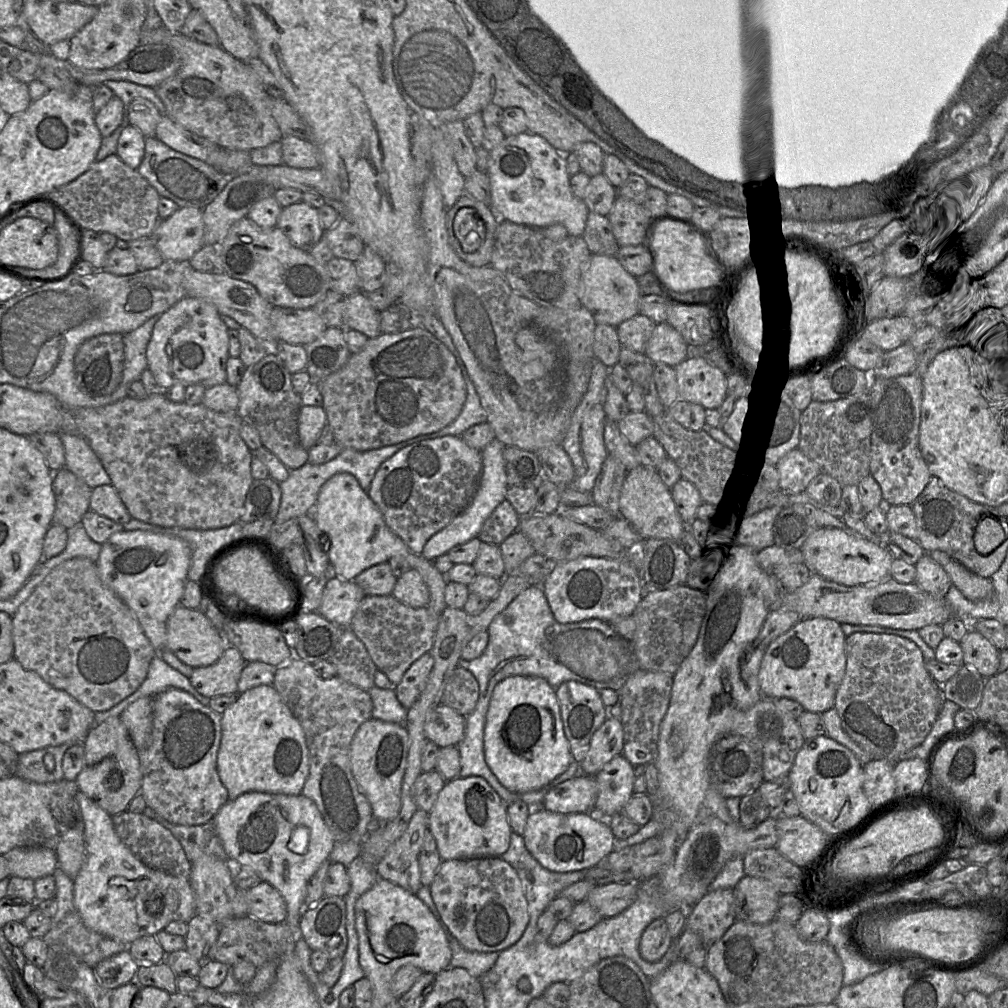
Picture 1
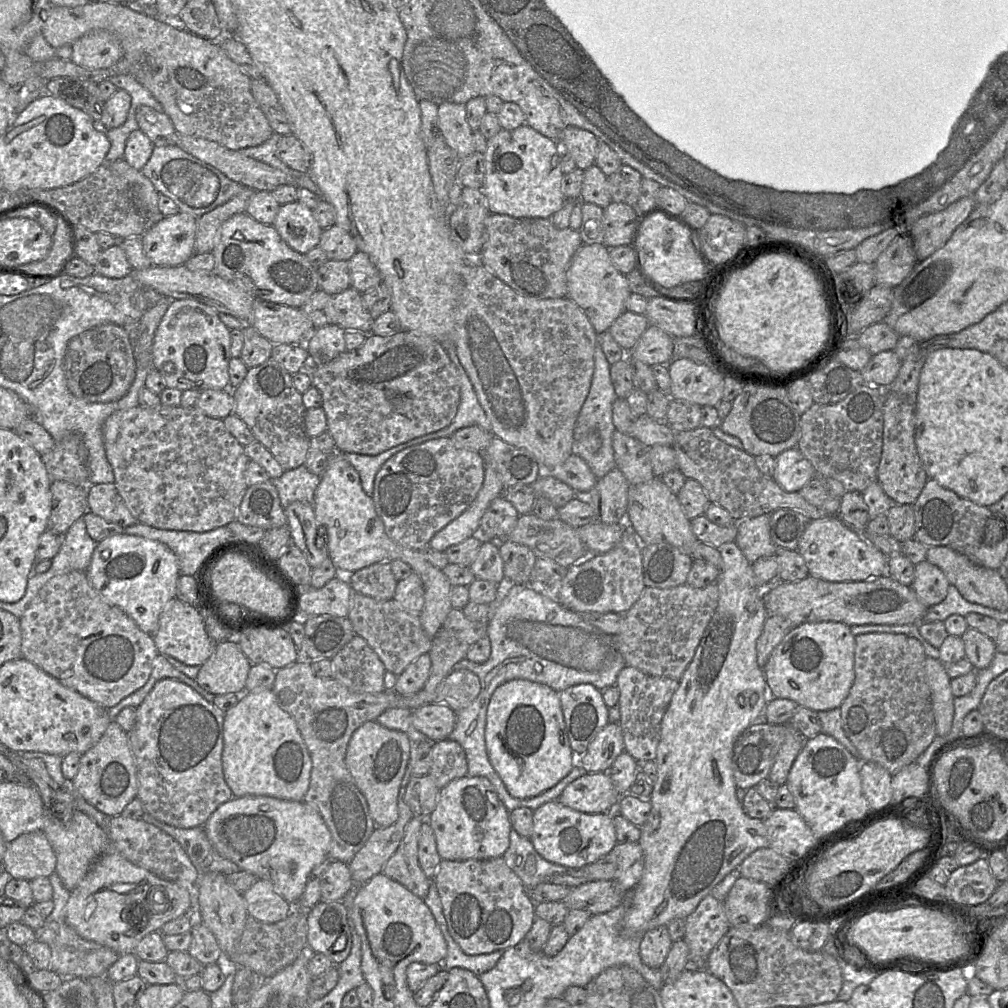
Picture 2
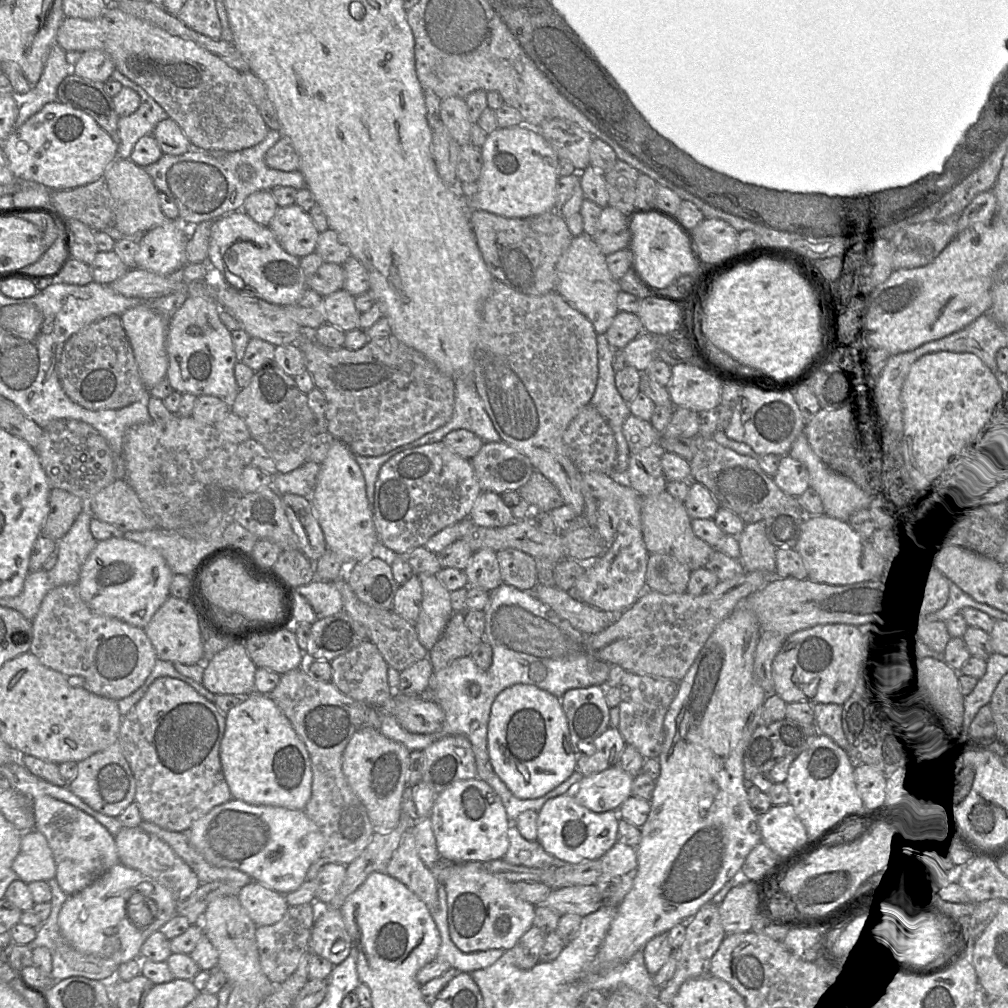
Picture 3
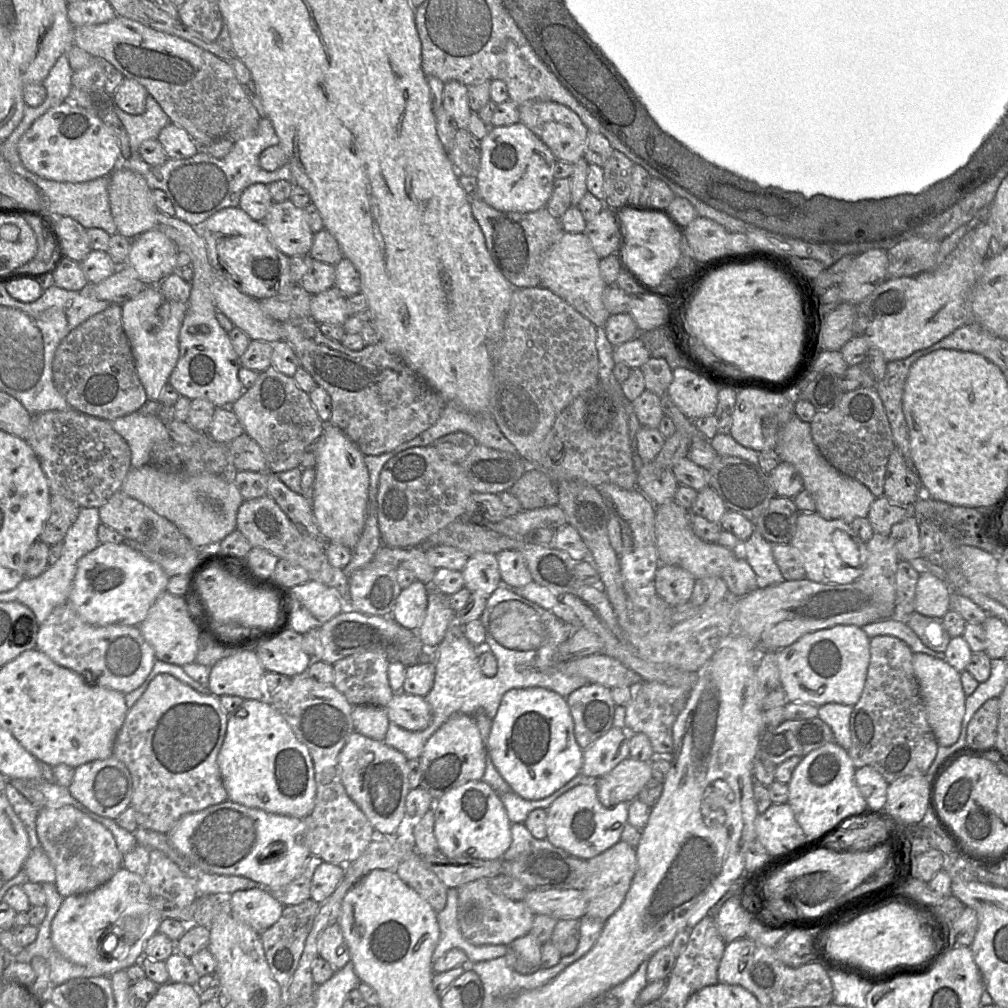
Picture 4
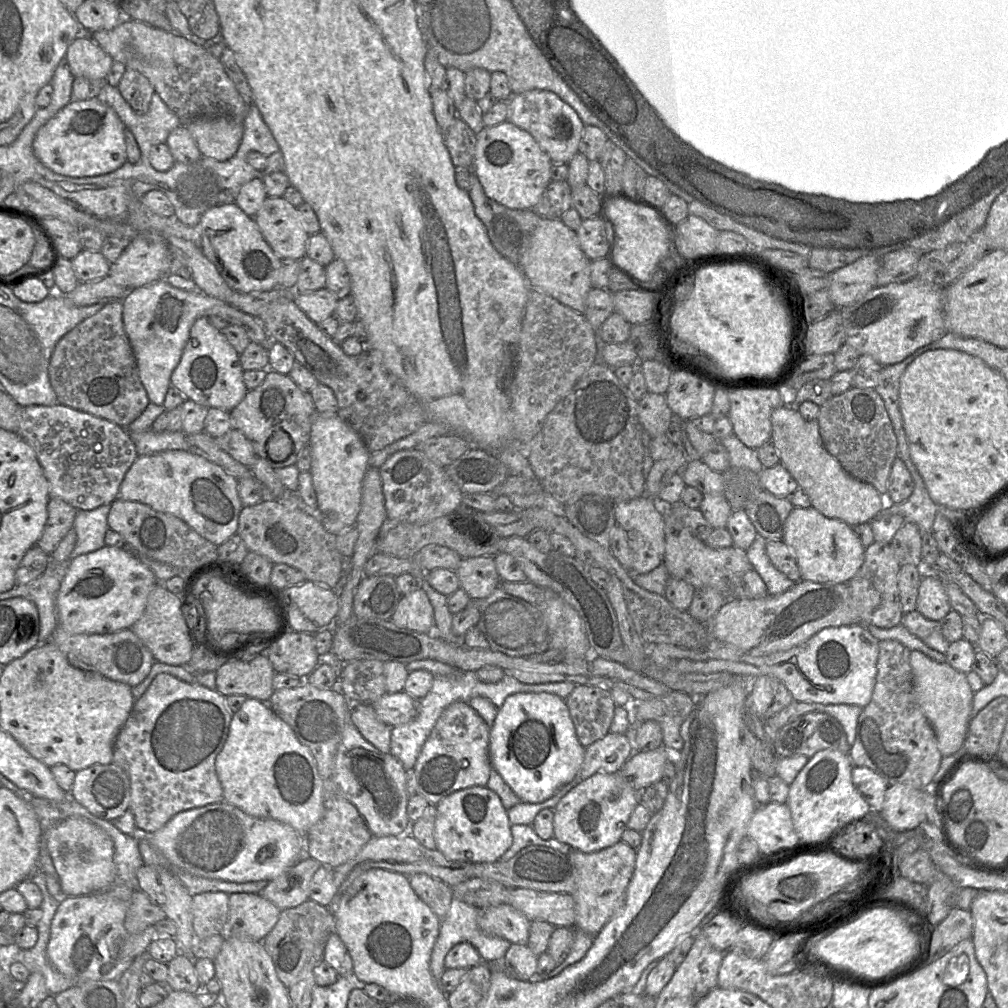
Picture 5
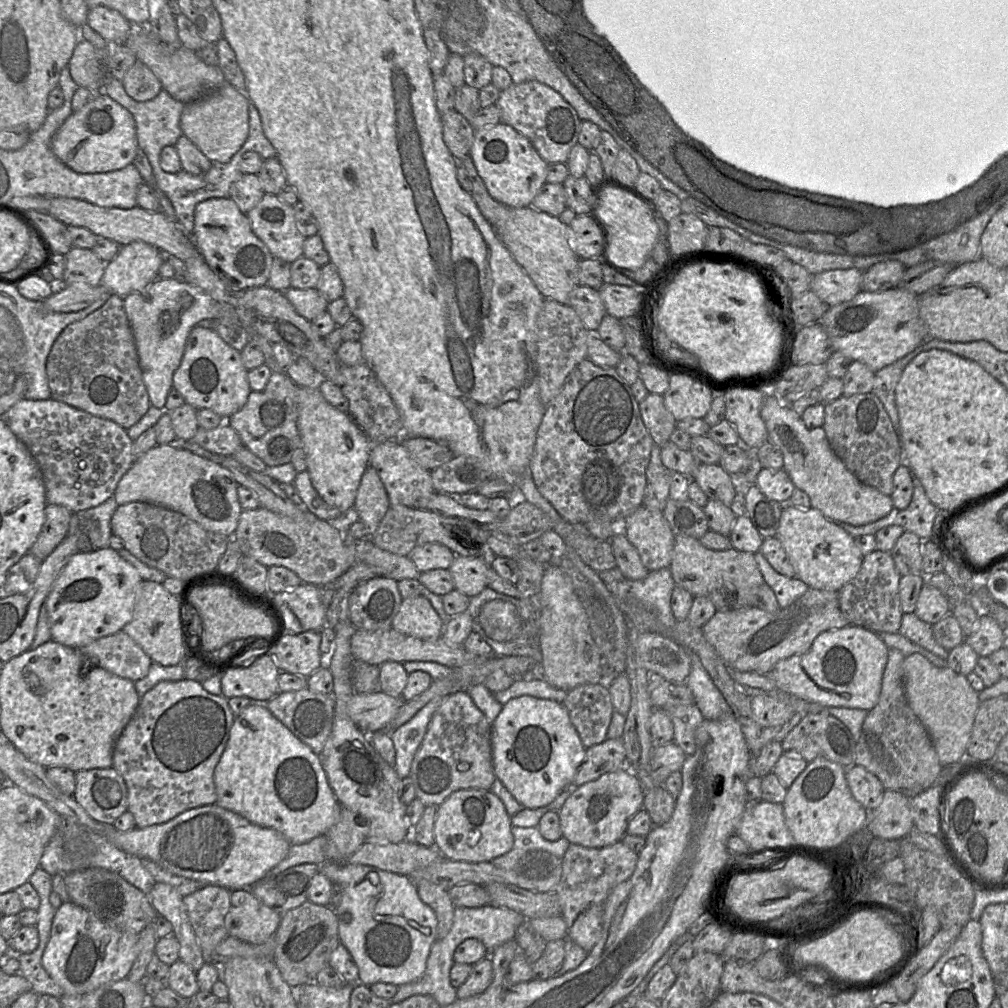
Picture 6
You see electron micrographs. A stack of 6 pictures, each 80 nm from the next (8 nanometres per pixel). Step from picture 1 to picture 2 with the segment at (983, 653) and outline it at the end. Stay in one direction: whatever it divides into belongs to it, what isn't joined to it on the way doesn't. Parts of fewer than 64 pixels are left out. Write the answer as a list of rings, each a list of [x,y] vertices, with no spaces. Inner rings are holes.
[[[969,626],[961,639],[964,643],[965,658],[971,662],[975,670],[982,670],[991,664],[997,652],[995,641]]]

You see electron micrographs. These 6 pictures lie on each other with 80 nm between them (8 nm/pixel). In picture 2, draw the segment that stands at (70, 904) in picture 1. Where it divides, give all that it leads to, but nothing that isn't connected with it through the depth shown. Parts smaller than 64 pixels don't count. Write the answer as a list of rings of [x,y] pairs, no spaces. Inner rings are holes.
[[[52,873],[49,877],[53,888],[52,901],[54,908],[45,919],[44,925],[35,931],[35,940],[46,943],[51,950],[50,970],[62,978],[79,977],[88,979],[91,977],[105,977],[108,968],[119,958],[114,950],[93,941],[80,937],[65,921],[65,907],[71,891],[63,885],[60,877]]]

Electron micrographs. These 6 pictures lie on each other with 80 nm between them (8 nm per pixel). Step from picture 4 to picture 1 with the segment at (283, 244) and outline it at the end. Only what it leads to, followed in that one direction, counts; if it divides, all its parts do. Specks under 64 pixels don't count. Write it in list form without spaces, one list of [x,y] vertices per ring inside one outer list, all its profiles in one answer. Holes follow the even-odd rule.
[[[302,200],[282,208],[277,227],[297,248],[310,251],[323,237],[318,209]]]

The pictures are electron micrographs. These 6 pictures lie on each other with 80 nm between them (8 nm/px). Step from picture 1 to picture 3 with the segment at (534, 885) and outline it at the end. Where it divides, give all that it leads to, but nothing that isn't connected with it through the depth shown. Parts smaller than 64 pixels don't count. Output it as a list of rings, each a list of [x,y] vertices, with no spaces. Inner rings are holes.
[[[514,824],[508,829],[508,838],[509,848],[503,859],[510,864],[544,869],[564,863],[548,854],[538,841],[525,839]]]

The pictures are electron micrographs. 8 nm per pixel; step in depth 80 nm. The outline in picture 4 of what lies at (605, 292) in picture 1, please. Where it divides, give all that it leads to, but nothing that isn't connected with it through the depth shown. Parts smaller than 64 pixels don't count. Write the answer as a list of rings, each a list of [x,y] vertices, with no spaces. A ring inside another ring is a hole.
[[[564,232],[562,237],[546,252],[542,260],[540,286],[562,298],[590,320],[595,327],[603,328],[610,313],[602,301],[602,295],[607,285],[602,279],[599,262],[600,258],[584,233]]]

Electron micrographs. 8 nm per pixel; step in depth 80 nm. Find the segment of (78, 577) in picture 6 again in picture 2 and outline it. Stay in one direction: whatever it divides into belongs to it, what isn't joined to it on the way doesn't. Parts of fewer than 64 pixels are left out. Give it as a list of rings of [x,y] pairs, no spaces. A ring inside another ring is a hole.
[[[119,534],[99,542],[93,552],[87,576],[93,588],[109,604],[122,609],[147,634],[155,634],[159,617],[168,603],[176,598],[179,563],[172,550],[163,543],[135,535]]]

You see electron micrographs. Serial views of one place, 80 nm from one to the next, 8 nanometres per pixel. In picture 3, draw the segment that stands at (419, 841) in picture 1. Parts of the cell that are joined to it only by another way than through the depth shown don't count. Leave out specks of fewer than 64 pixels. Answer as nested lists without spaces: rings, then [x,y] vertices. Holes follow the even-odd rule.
[[[411,828],[405,833],[399,847],[392,854],[385,872],[403,883],[417,897],[419,897],[429,908],[429,905],[436,905],[438,879],[433,870],[427,868],[420,859],[416,847],[414,833]]]

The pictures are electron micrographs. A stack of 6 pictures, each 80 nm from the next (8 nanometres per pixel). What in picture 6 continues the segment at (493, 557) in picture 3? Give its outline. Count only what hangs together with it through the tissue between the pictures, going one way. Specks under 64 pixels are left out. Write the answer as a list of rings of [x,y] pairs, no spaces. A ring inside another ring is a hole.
[[[456,556],[448,568],[453,581],[454,589],[473,597],[487,587],[487,573],[490,568],[490,557]]]

